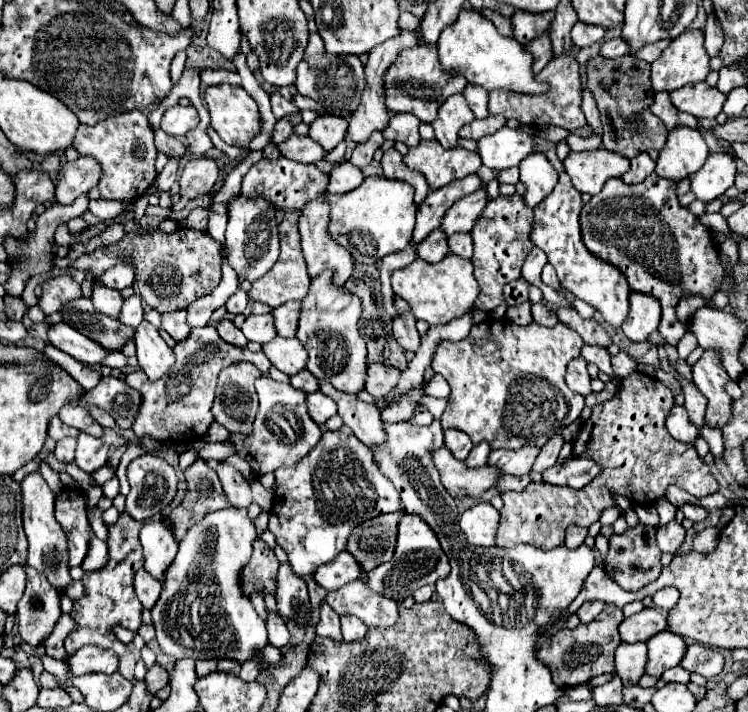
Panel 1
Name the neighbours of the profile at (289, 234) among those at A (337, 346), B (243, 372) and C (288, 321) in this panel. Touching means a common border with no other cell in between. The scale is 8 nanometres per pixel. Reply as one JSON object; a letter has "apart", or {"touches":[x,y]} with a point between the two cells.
{"A":{"touches":[307,289]},"B":"apart","C":{"touches":[286,302]}}

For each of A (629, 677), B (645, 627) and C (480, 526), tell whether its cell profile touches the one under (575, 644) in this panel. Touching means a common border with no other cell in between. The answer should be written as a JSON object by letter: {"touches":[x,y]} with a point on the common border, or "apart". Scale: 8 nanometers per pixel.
{"A":{"touches":[614,654]},"B":{"touches":[618,630]},"C":"apart"}

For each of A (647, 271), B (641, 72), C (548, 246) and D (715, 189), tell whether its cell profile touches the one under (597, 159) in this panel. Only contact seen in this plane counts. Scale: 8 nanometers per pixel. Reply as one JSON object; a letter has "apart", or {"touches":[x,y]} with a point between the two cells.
{"A":{"touches":[605,182]},"B":{"touches":[616,153]},"C":{"touches":[572,182]},"D":"apart"}

